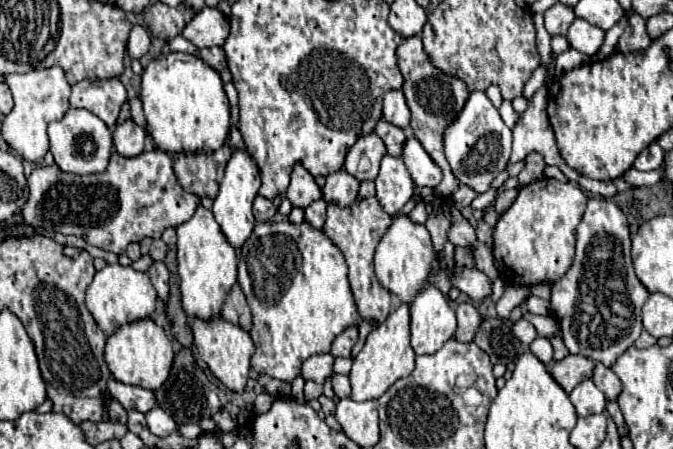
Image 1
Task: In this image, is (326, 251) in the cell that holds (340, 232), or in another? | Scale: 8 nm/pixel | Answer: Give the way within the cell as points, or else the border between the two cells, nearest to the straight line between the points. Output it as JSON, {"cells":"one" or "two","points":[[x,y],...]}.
{"cells":"two","points":[[322,230],[324,235],[344,254],[348,266],[347,276],[361,322]]}

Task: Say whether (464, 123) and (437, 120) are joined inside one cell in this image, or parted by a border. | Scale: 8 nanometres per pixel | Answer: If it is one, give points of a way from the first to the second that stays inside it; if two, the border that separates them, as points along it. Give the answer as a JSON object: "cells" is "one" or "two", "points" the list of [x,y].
{"cells":"two","points":[[461,185],[460,180],[452,173],[452,168],[445,156],[444,133],[448,125],[462,112],[471,92]]}

